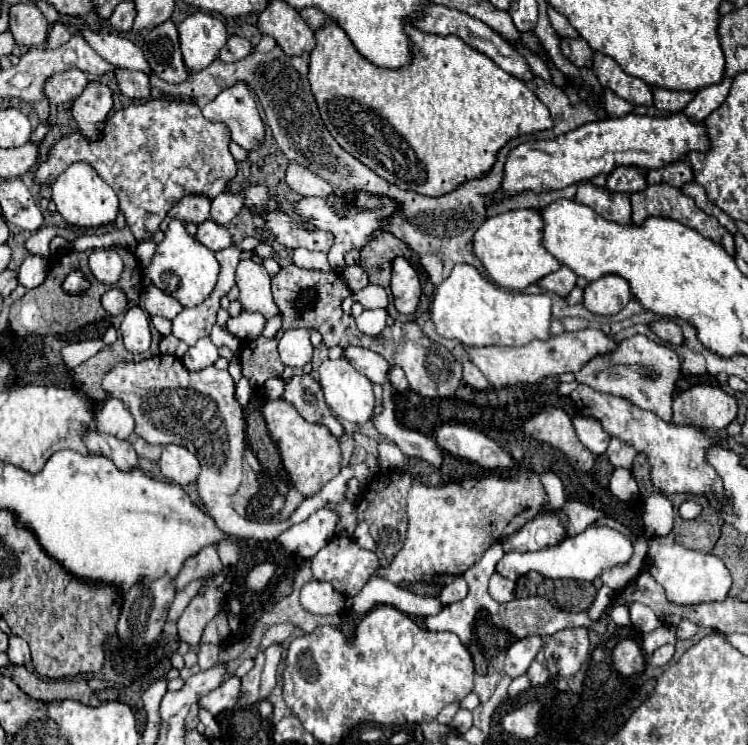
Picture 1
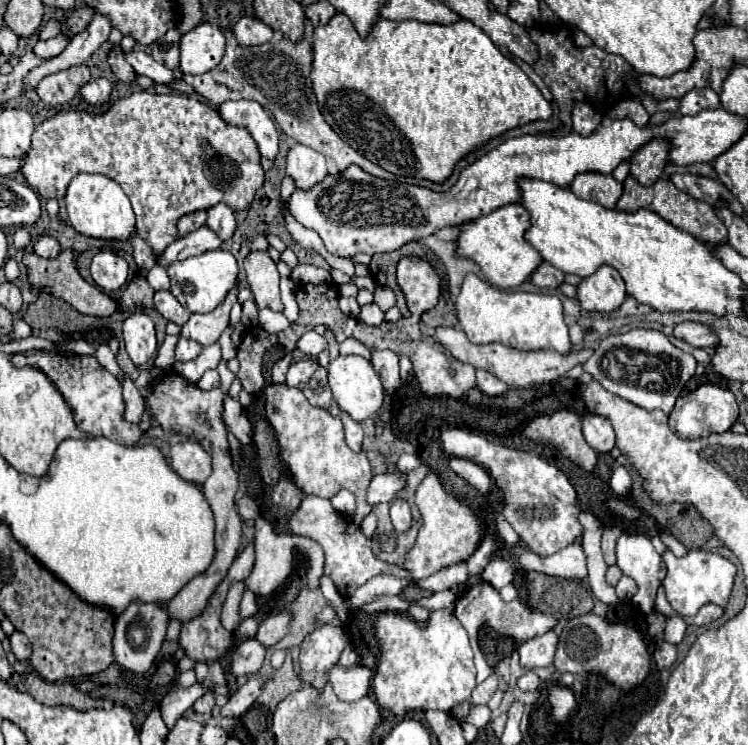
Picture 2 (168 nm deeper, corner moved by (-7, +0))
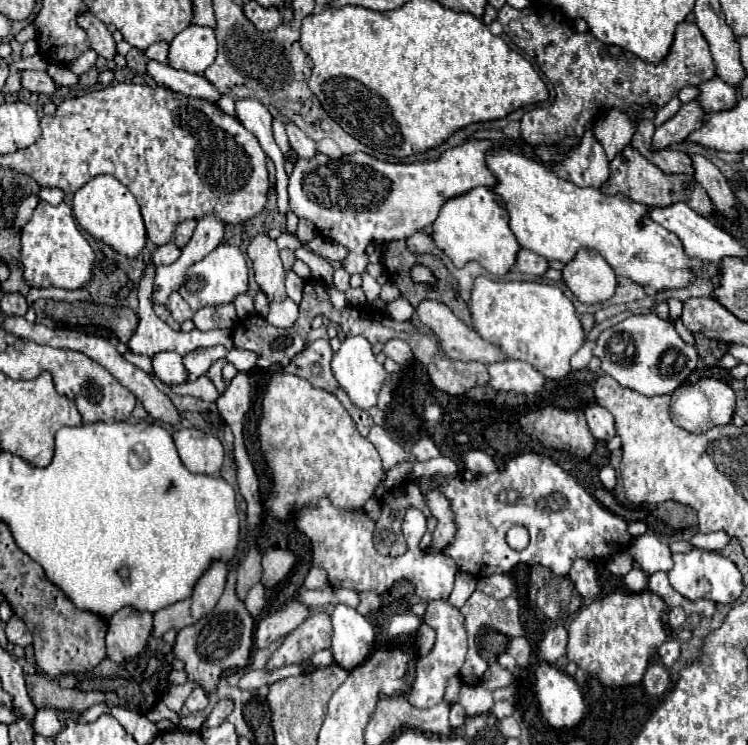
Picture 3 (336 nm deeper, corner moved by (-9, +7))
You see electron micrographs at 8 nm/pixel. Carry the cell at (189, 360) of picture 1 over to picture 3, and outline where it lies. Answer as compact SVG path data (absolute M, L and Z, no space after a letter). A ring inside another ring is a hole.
M211 346L211 348L197 348L193 352L189 352L183 358L183 364L189 372L189 380L197 380L199 376L203 376L209 366L221 358L227 356L227 348L225 346Z

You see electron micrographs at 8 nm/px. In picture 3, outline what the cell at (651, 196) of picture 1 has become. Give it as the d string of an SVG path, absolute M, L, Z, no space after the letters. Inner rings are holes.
M627 146L621 154L617 154L611 160L611 178L605 186L601 186L601 192L607 196L623 194L623 196L629 196L631 200L651 206L651 208L667 208L671 204L685 202L691 210L695 210L697 214L701 214L705 218L709 218L713 214L711 198L707 196L705 188L701 188L701 184L697 184L697 180L693 176L665 174L655 164L651 164L647 158L643 158L633 146Z

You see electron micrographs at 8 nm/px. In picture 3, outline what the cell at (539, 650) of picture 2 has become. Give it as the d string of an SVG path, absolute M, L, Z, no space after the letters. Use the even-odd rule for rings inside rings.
M555 626L541 638L537 646L537 658L541 662L555 664L555 660L565 654L565 646L567 646L567 630L563 626Z

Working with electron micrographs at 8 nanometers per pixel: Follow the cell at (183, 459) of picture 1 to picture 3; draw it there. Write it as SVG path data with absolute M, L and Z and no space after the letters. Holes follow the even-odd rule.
M177 430L173 434L179 458L189 472L219 474L223 466L223 446L217 436L205 434L203 430Z

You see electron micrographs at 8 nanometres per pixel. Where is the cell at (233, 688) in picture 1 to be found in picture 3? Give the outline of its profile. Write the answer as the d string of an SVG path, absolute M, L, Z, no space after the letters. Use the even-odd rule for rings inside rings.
M195 688L195 690L191 692L191 696L187 698L187 702L185 702L185 706L189 708L191 714L205 710L207 704L209 704L209 694L207 694L203 688Z

